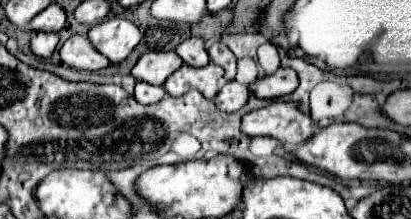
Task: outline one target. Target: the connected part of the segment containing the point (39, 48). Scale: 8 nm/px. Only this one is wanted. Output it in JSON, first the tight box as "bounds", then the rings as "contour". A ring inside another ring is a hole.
{"bounds":[30,35,58,59],"contour":[[[30,35],[30,37],[32,37],[30,41],[32,53],[42,59],[48,59],[58,45],[58,35]]]}

